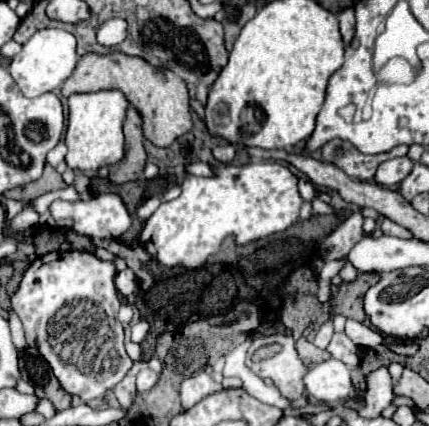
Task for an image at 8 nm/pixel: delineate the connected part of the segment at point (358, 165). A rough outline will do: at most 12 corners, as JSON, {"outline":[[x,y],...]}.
{"outline":[[334,138],[322,158],[354,180],[372,180],[378,164],[406,156],[408,146],[366,156],[350,142]]}

